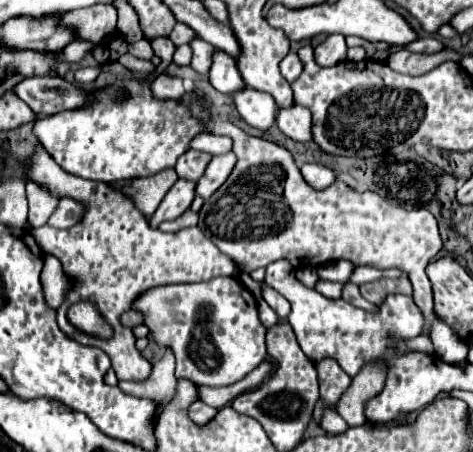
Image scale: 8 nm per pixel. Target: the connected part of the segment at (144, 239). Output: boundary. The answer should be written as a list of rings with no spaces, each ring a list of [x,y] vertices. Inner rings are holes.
[[[42,147],[34,153],[30,177],[34,183],[46,185],[56,195],[74,197],[86,205],[84,219],[72,229],[42,227],[30,231],[36,243],[42,247],[42,251],[58,257],[64,265],[64,271],[74,279],[72,291],[58,307],[60,329],[82,345],[100,347],[112,359],[112,367],[118,379],[134,379],[134,381],[146,379],[150,375],[152,365],[136,349],[136,337],[132,329],[120,325],[118,315],[128,311],[134,299],[152,287],[208,281],[220,275],[234,275],[236,271],[234,261],[228,259],[198,227],[180,229],[178,233],[164,233],[160,229],[152,229],[148,217],[140,213],[130,203],[128,197],[106,187],[104,183],[86,181],[66,173]],[[80,301],[90,301],[102,311],[102,317],[114,329],[114,335],[110,339],[88,335],[68,321],[66,313],[70,305]]]

